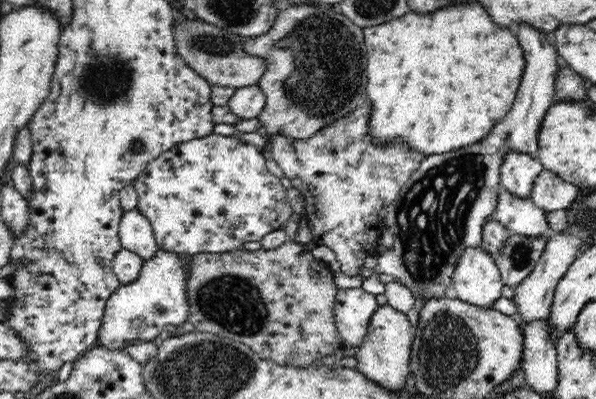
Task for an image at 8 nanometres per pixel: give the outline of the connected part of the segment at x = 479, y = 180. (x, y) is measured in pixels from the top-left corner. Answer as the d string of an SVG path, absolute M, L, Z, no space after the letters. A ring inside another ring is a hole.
M519 23L519 29L515 29L519 43L522 45L526 56L526 66L520 81L516 98L510 112L501 120L479 143L471 144L457 150L428 155L417 171L405 182L399 192L399 197L386 207L385 228L394 236L394 244L391 251L385 255L376 256L378 263L373 269L363 265L359 273L365 278L381 273L397 277L400 283L407 287L413 287L414 297L432 298L445 297L447 287L452 283L452 275L456 269L458 260L468 247L482 246L482 228L494 215L499 195L500 167L503 157L509 151L525 151L535 153L538 150L539 127L547 110L556 101L555 82L562 62L559 60L556 46L549 43L547 32L533 27L530 23Z

